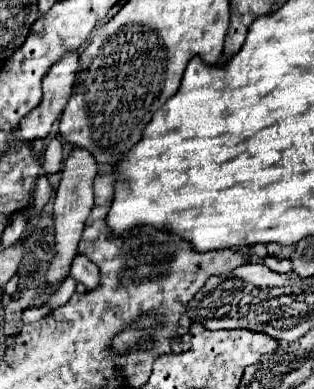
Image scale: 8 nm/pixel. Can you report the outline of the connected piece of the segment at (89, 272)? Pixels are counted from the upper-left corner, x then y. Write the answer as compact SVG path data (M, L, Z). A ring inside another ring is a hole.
M77 256L73 260L73 268L71 268L71 276L77 282L83 282L87 286L87 290L93 290L99 286L99 268L87 258L87 256Z

